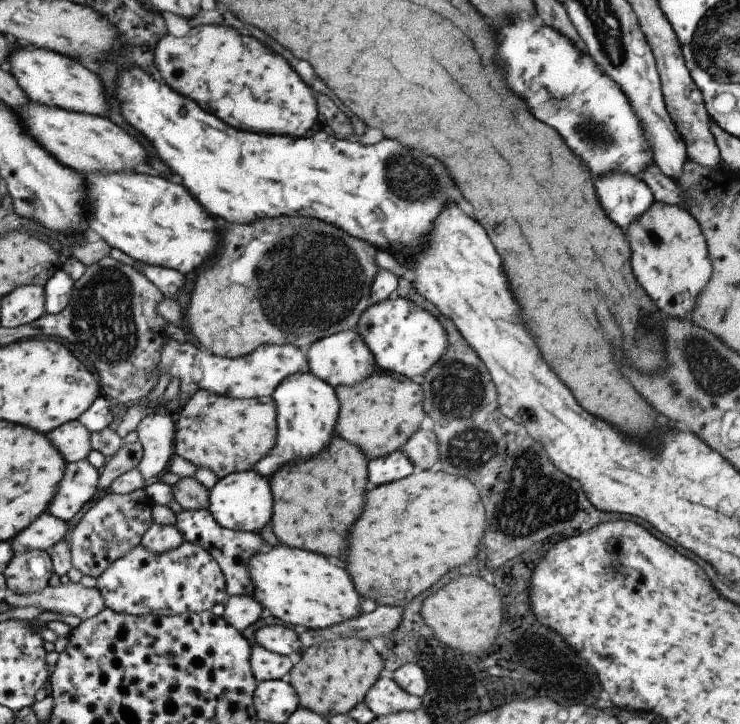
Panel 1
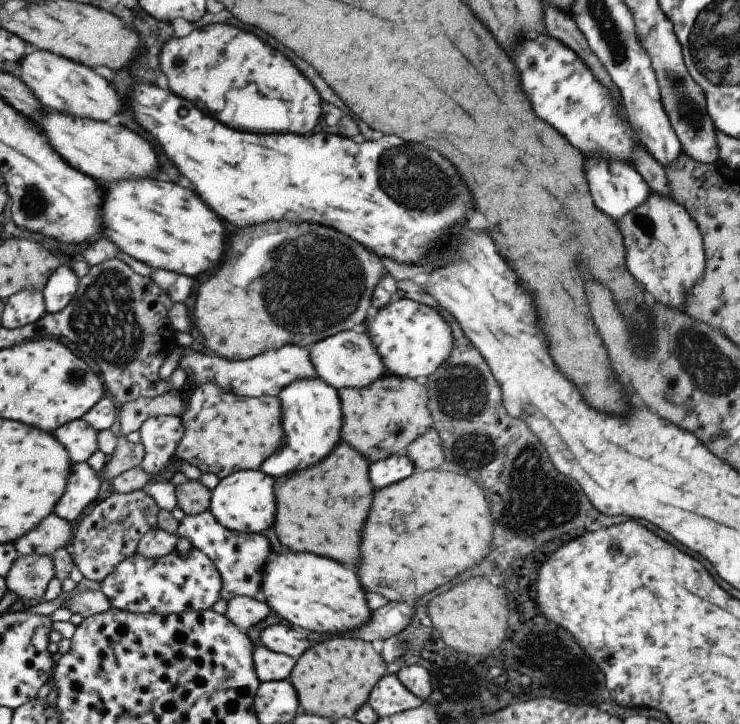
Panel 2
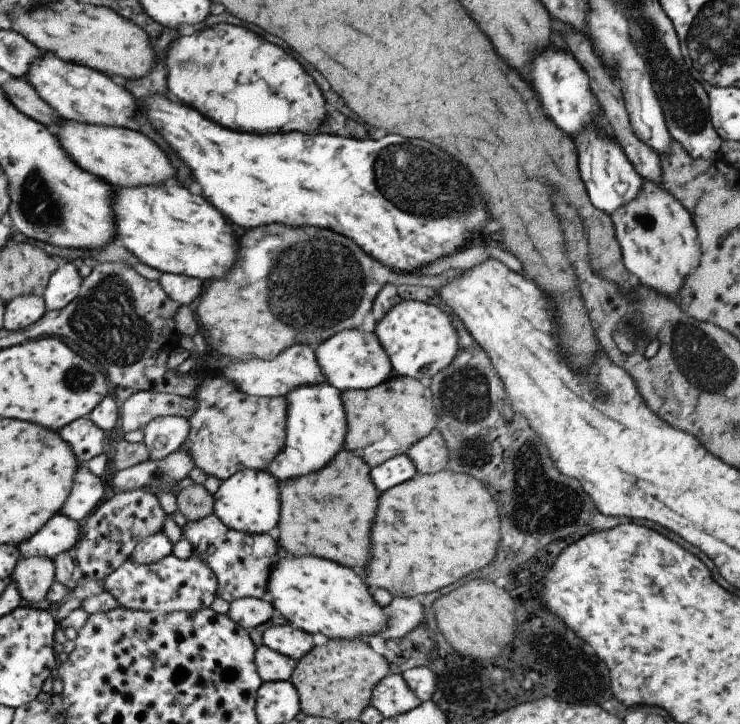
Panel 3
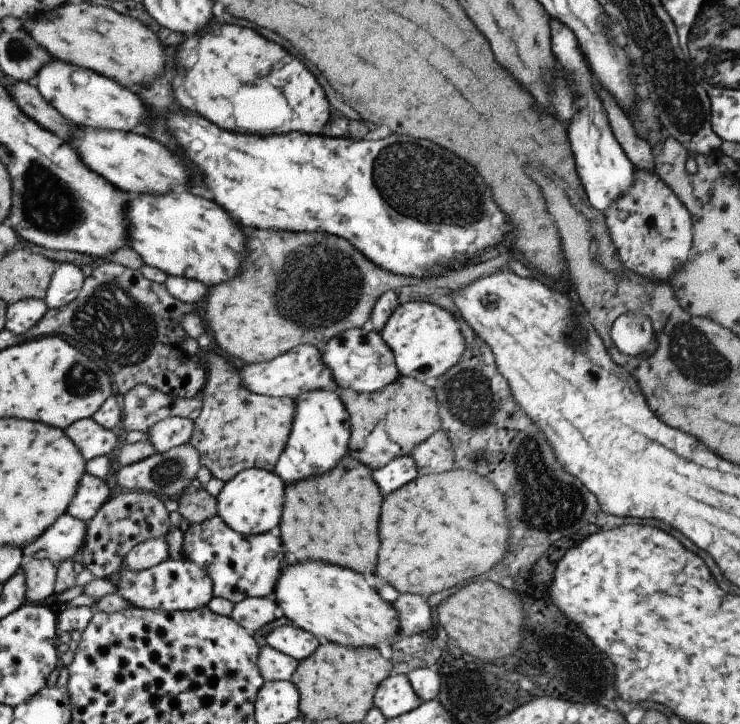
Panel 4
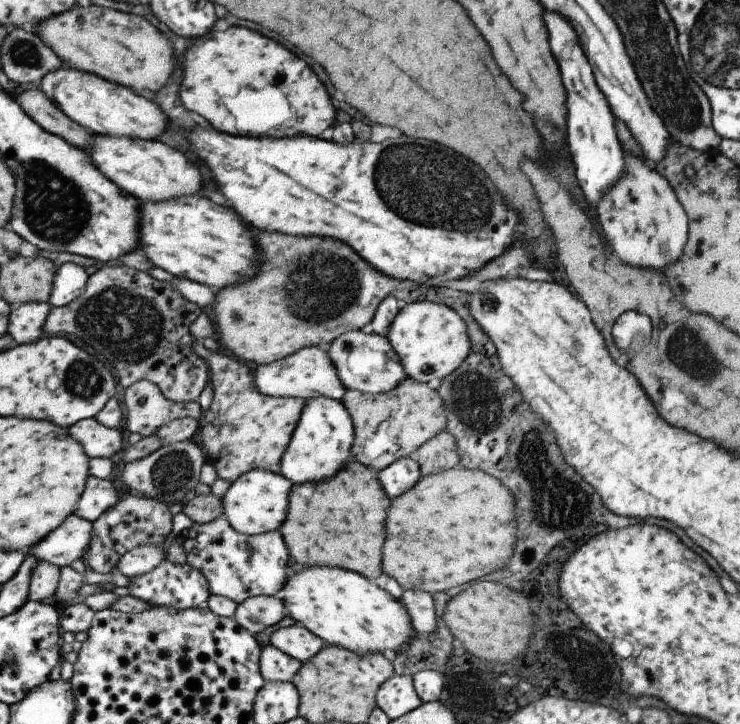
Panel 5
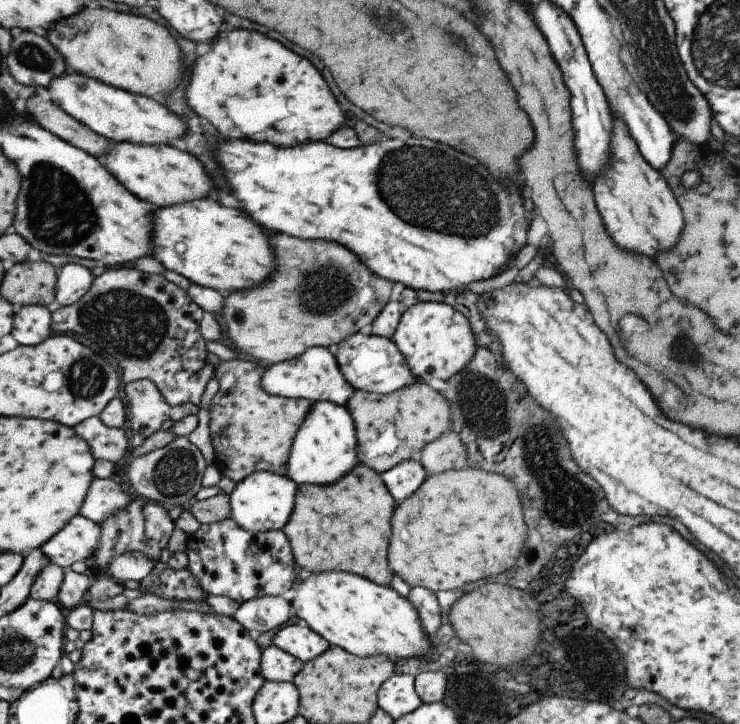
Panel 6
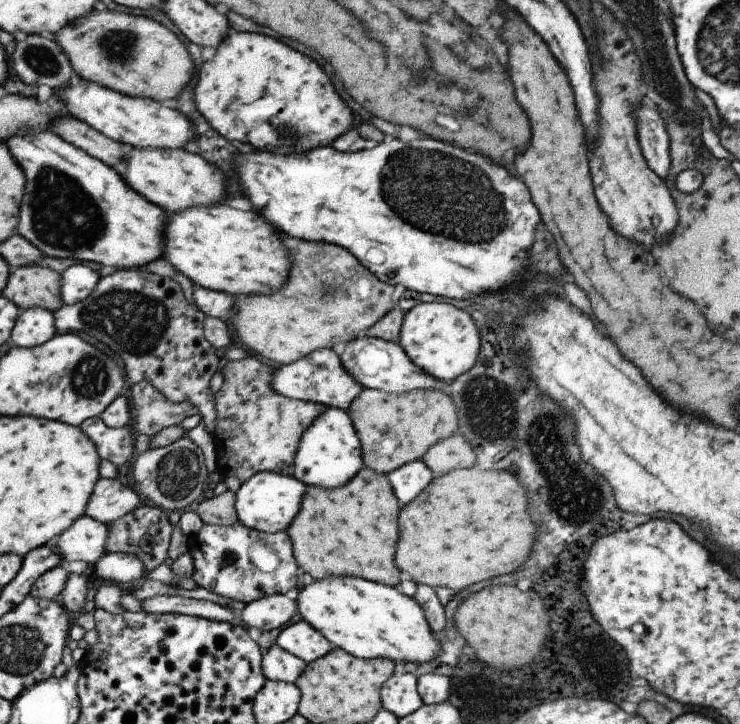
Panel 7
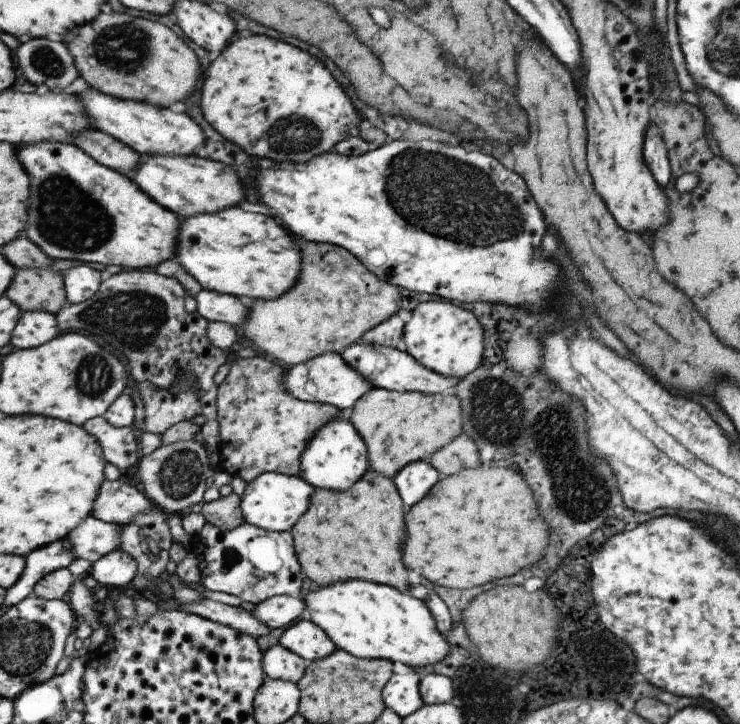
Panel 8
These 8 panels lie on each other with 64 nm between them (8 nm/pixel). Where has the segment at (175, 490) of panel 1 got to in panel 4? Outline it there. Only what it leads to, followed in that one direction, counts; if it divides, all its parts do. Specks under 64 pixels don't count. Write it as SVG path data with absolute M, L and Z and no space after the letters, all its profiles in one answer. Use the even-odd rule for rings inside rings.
M203 487L187 489L178 498L177 512L189 523L201 524L216 515L216 497Z

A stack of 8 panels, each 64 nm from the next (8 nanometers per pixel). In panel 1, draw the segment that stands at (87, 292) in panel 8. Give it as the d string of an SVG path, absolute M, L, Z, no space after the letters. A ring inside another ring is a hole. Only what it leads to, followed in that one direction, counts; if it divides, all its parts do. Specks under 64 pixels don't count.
M60 268L50 275L43 286L44 312L57 314L67 306L74 297L74 281Z

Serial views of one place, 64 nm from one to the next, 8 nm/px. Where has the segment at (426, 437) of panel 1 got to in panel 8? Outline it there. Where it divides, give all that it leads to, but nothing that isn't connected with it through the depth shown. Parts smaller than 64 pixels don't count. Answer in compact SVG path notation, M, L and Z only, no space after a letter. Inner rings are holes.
M462 433L440 450L433 452L427 462L440 479L456 474L462 469L479 466L475 444Z

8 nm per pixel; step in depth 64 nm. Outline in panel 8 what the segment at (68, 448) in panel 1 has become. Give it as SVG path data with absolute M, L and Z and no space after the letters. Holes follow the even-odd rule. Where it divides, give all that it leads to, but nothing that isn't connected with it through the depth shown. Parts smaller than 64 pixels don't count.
M94 417L82 425L101 448L107 463L125 471L140 458L138 432L130 427L110 426L102 417Z

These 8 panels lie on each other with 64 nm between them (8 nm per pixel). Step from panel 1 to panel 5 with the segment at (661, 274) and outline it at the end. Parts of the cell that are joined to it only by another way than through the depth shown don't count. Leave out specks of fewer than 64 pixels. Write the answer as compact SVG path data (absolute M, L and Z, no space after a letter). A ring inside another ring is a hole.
M623 148L625 174L613 184L594 207L603 231L603 240L618 260L637 266L663 271L684 252L689 219L669 183L657 174L647 161L627 154Z

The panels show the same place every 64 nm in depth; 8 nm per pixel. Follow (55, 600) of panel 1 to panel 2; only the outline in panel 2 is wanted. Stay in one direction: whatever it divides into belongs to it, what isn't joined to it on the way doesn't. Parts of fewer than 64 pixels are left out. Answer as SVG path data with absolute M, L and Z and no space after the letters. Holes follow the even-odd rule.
M100 590L78 591L76 594L71 592L61 608L49 614L49 618L51 622L68 621L71 614L79 614L84 619L87 616L105 612L110 607L109 600L105 598L105 595Z

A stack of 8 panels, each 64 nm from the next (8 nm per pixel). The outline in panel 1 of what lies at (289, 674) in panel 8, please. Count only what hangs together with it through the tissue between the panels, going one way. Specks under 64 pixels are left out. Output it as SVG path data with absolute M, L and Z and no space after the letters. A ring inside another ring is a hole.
M252 646L249 653L249 666L256 682L285 679L294 658L280 655L261 646Z

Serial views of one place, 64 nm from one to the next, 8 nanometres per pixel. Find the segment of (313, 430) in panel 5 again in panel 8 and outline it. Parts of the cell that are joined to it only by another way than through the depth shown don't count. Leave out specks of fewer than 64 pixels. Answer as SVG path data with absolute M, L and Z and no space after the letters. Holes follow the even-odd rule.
M333 417L313 432L300 455L297 477L313 488L348 490L368 469L366 447L346 417Z

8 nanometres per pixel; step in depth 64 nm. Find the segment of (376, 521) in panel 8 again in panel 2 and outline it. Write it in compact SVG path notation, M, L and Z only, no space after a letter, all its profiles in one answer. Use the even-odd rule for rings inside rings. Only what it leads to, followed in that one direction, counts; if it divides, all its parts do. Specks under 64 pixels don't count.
M339 442L329 456L315 466L309 466L309 470L297 470L285 474L285 478L274 478L275 520L272 528L283 549L294 553L313 552L341 564L357 562L359 528L363 526L373 492L367 474L368 462L353 447Z

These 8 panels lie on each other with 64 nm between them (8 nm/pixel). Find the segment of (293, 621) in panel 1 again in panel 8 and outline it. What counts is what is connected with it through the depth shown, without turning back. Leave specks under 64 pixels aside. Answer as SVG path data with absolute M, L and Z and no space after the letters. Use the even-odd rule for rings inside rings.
M358 579L322 585L319 590L309 592L302 602L309 614L309 621L315 624L329 638L337 650L344 651L359 659L382 659L391 663L400 662L410 667L425 667L442 661L448 652L444 638L435 629L433 618L421 600L412 598L407 592L399 592L389 586Z

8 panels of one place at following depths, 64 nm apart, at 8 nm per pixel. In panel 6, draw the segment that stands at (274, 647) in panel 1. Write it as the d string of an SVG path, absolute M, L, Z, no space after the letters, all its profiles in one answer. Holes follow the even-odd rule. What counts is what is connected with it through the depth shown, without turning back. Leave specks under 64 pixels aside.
M300 620L295 624L279 628L271 642L279 650L298 658L302 663L312 661L330 647L324 638Z

